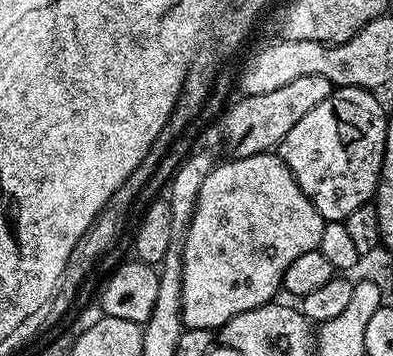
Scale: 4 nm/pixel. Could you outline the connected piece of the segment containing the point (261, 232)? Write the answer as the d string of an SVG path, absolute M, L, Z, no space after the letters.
M260 152L232 159L226 164L218 163L204 179L181 245L181 323L185 328L219 330L231 322L235 314L270 303L276 297L273 295L282 291L281 279L287 266L291 266L295 258L317 251L323 226L327 223L307 194L303 194L280 155Z

